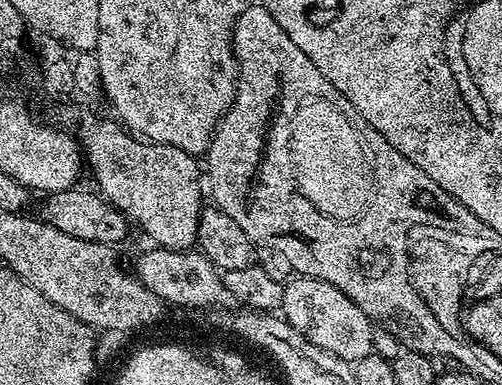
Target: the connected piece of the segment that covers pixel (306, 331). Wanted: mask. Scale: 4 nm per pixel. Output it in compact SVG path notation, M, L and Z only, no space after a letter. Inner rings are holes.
M292 276L289 282L283 283L283 287L284 295L280 300L282 317L291 328L293 335L299 336L305 343L308 341L309 347L317 346L312 348L321 354L330 354L334 358L339 358L344 364L357 362L373 353L374 324L356 304L332 284L317 278Z

